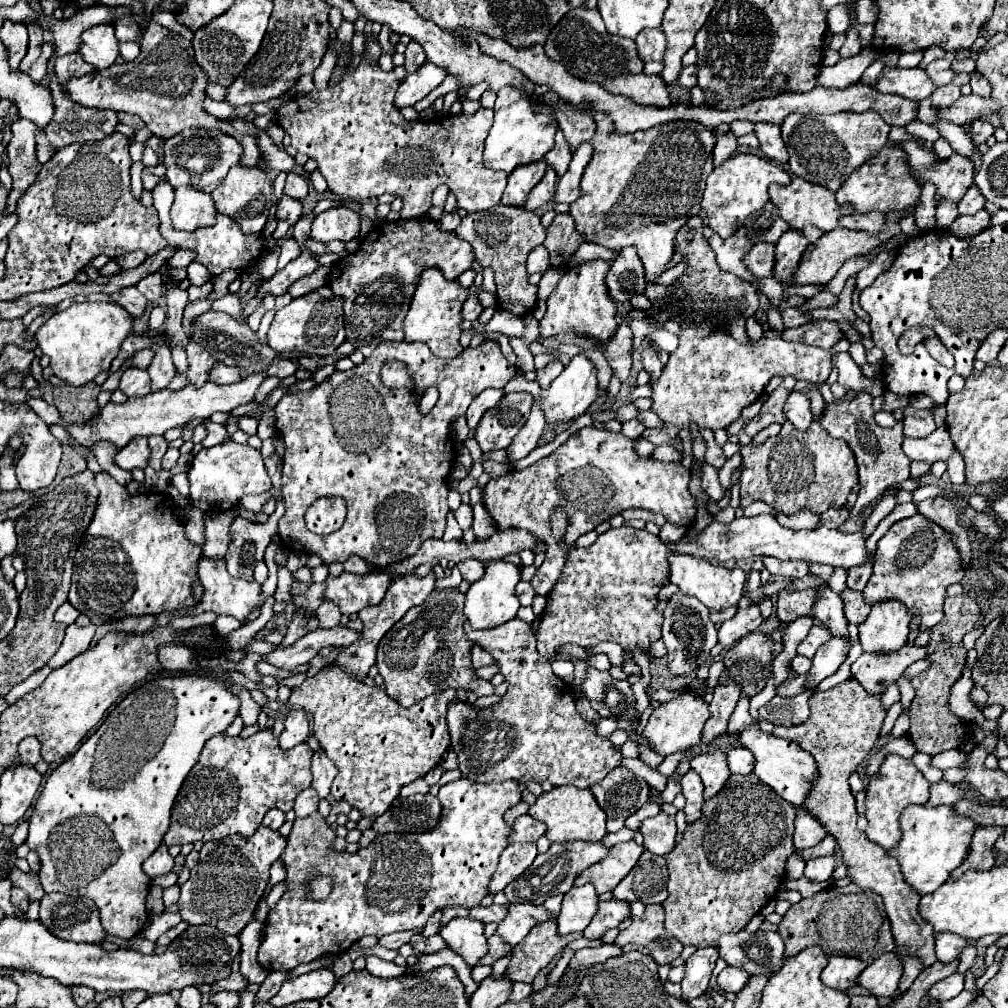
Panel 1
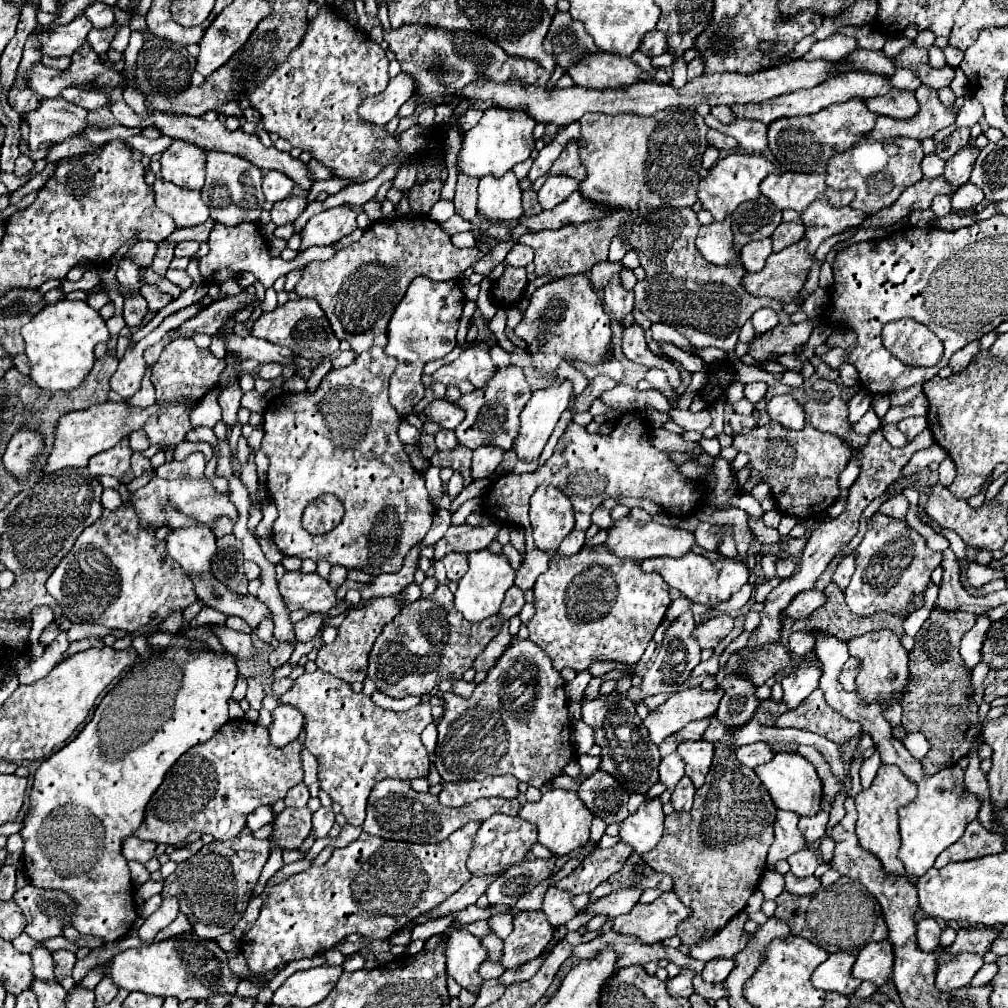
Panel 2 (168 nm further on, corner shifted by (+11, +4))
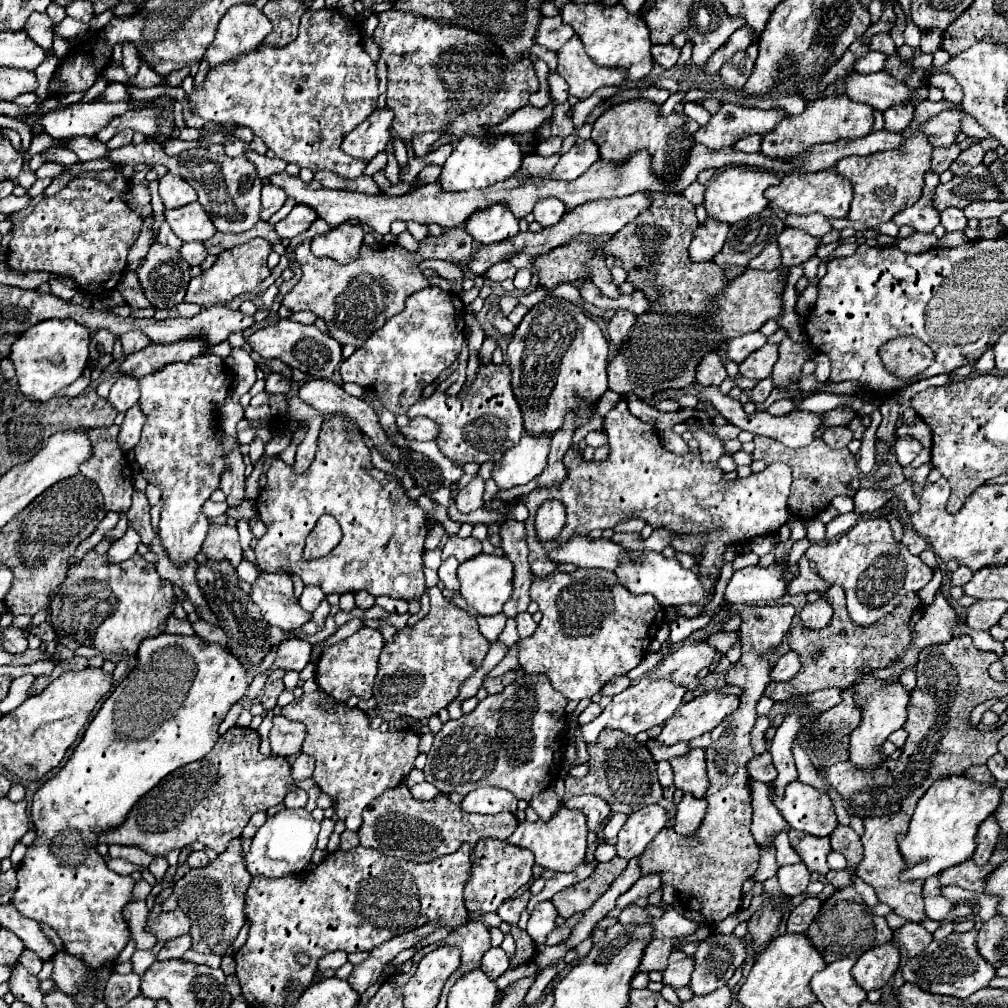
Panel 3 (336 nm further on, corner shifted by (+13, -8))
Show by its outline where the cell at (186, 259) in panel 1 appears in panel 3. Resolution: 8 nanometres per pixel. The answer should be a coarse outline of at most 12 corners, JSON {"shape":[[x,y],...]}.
{"shape":[[200,242],[182,244],[180,256],[190,266],[200,266],[208,256]]}

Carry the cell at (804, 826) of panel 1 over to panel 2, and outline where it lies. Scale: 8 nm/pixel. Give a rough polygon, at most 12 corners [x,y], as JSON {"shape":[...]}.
{"shape":[[828,812],[802,816],[798,828],[808,842],[826,834]]}

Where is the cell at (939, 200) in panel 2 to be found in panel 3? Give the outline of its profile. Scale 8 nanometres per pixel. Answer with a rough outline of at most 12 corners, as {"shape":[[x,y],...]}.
{"shape":[[958,208],[940,212],[940,224],[952,230],[966,228],[966,216]]}

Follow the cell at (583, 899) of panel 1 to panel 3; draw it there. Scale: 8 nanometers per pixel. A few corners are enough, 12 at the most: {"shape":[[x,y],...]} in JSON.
{"shape":[[550,900],[530,914],[526,930],[538,946],[556,928],[558,912]]}

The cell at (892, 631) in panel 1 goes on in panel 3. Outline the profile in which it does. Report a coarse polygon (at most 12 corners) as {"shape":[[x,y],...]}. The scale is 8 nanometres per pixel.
{"shape":[[856,674],[862,720],[850,762],[874,768],[880,744],[906,722],[910,692]]}

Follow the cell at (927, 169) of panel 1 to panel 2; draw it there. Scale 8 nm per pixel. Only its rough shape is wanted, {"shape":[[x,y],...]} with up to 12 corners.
{"shape":[[968,144],[946,162],[944,178],[962,186],[970,180],[980,148]]}

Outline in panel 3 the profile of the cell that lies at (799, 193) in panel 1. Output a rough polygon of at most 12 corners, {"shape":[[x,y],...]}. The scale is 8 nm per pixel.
{"shape":[[836,170],[788,174],[764,196],[786,214],[846,218],[852,186]]}

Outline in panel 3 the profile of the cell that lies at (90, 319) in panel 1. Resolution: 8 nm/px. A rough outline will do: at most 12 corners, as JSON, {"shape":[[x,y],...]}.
{"shape":[[42,320],[10,348],[20,392],[42,402],[88,366],[88,328]]}

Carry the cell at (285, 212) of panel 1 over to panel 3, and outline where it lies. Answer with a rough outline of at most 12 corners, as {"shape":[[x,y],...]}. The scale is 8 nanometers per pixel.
{"shape":[[304,204],[278,224],[276,234],[282,240],[304,232],[318,216]]}

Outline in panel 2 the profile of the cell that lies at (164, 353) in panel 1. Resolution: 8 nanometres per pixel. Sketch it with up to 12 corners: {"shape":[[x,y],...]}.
{"shape":[[150,370],[144,374],[142,388],[128,404],[148,408],[154,404],[154,386]]}

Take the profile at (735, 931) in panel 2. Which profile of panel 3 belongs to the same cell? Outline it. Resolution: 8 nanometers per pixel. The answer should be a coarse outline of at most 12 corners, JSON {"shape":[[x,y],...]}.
{"shape":[[694,960],[672,962],[662,974],[672,988],[688,986]]}

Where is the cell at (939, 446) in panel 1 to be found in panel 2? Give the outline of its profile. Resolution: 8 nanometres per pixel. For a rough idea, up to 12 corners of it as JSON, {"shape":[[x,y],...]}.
{"shape":[[884,424],[884,438],[892,446],[906,446],[906,438],[896,424]]}

